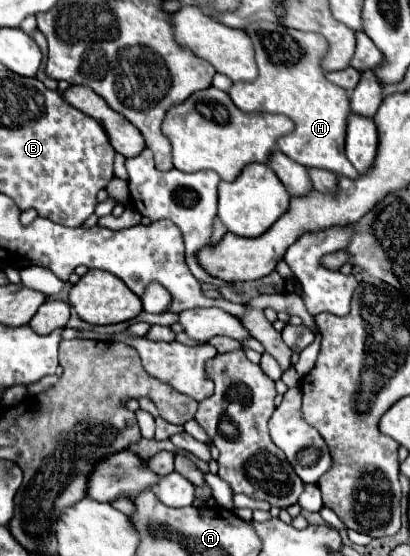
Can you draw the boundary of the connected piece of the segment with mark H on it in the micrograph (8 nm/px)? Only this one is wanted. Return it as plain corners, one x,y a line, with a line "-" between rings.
256,23
246,27
256,47
258,79
252,83
234,83
228,95
242,111
282,113
296,123
296,133
290,133
278,141
278,149
304,167
318,167
344,177
358,177
358,171
346,161
346,119
350,117
348,91
326,81
320,67
326,55
326,39
318,33
304,33
272,23

